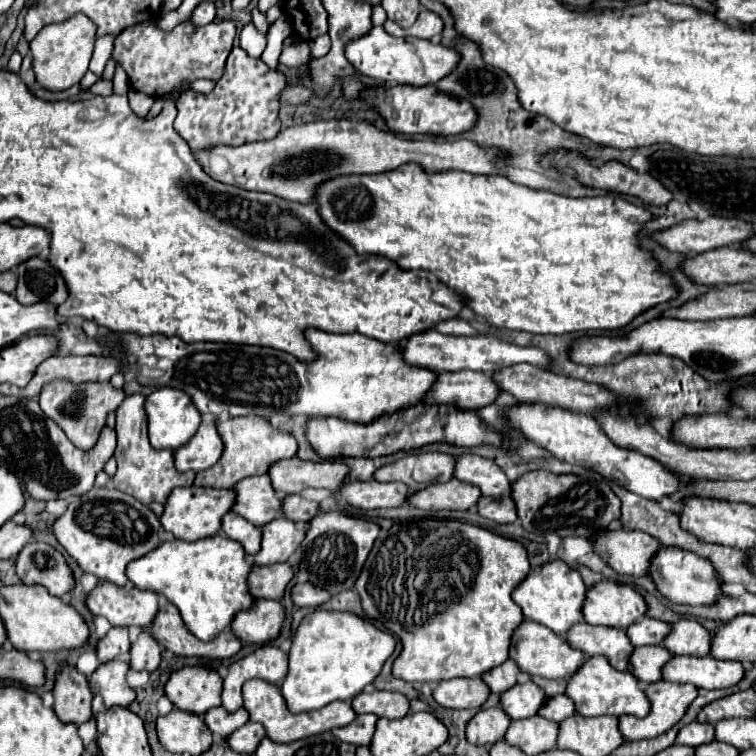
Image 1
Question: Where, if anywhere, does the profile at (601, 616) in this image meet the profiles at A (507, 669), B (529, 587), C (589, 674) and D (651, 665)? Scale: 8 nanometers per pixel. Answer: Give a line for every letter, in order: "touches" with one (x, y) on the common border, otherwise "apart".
A: apart
B: touches (582, 604)
C: apart
D: apart

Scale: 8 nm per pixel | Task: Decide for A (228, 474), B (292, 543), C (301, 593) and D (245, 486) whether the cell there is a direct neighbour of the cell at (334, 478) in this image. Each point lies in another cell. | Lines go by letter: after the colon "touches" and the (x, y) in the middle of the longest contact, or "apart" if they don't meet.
A: touches (278, 460)
B: apart
C: apart
D: touches (272, 486)

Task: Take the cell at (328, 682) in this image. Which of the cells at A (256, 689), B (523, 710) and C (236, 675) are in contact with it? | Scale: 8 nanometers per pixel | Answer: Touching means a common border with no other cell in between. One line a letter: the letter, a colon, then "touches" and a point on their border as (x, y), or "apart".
A: touches (308, 710)
B: apart
C: touches (286, 670)

